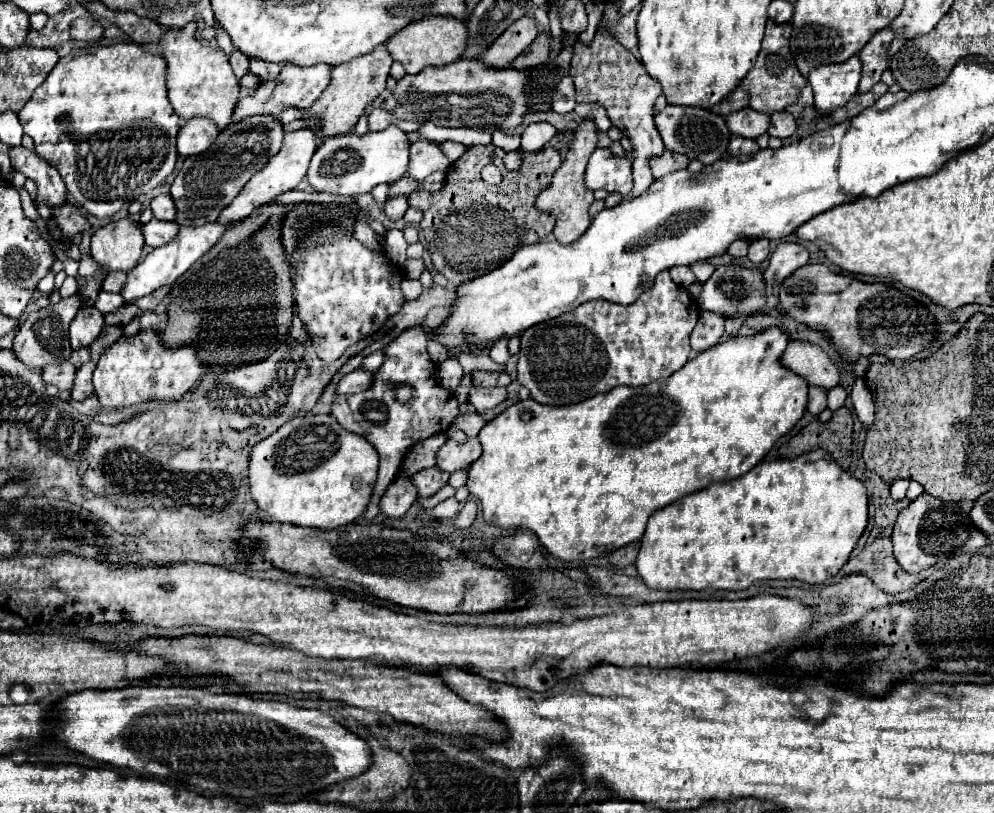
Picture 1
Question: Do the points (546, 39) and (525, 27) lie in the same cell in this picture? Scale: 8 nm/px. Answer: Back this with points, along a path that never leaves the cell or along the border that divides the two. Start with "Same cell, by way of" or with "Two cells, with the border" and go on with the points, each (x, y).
Two cells, with the border (511, 67), (512, 62), (536, 39), (540, 30)

